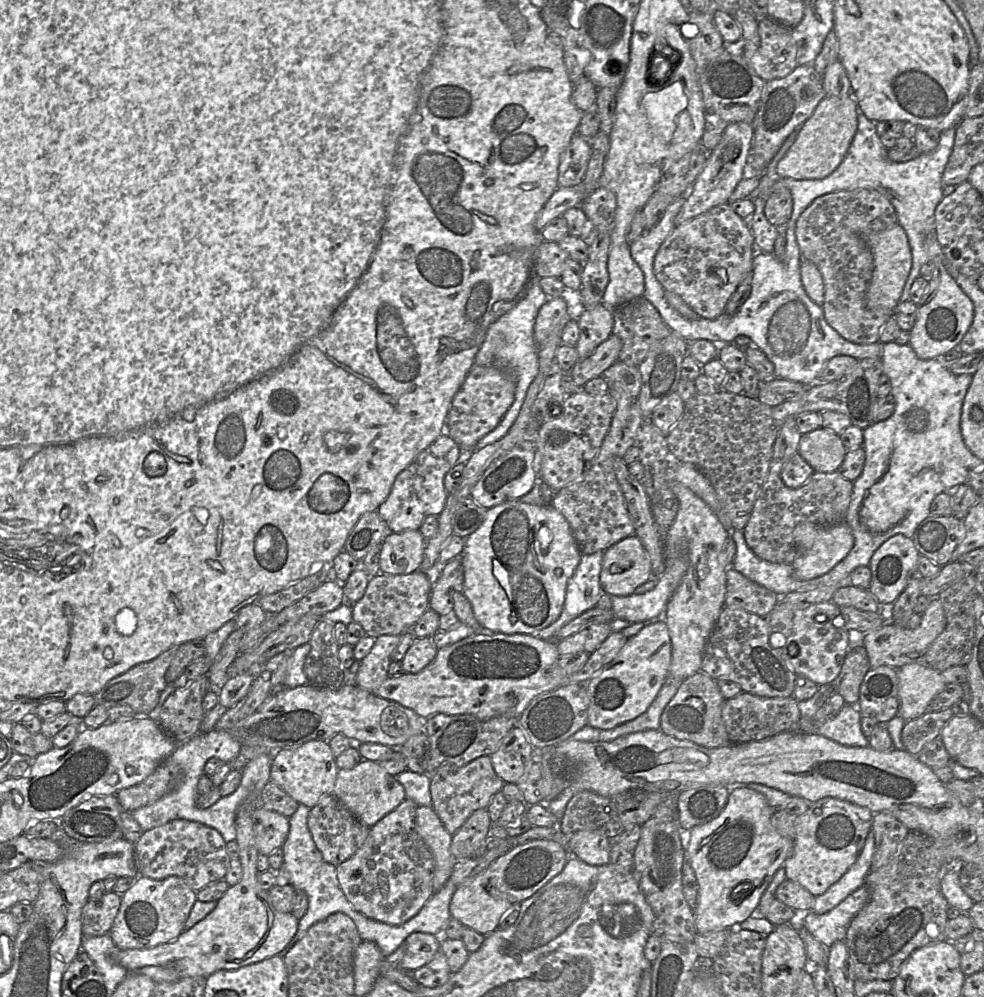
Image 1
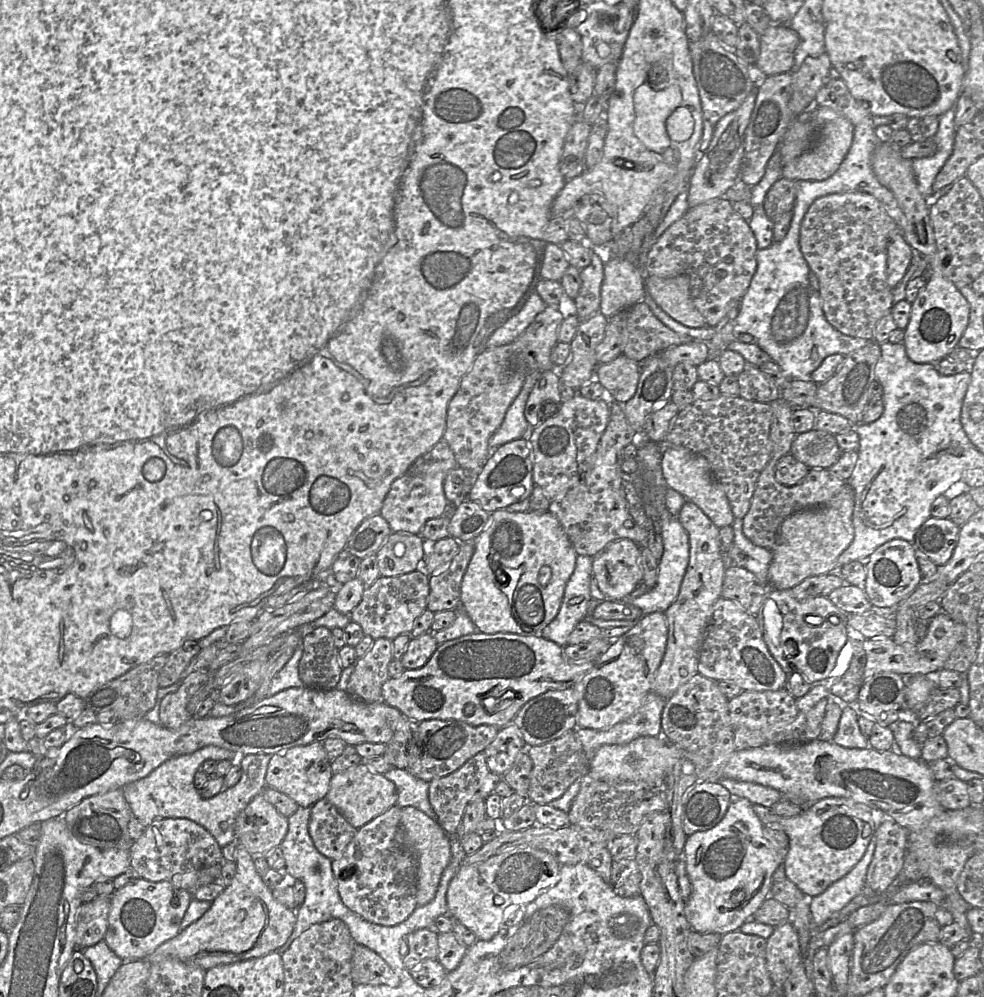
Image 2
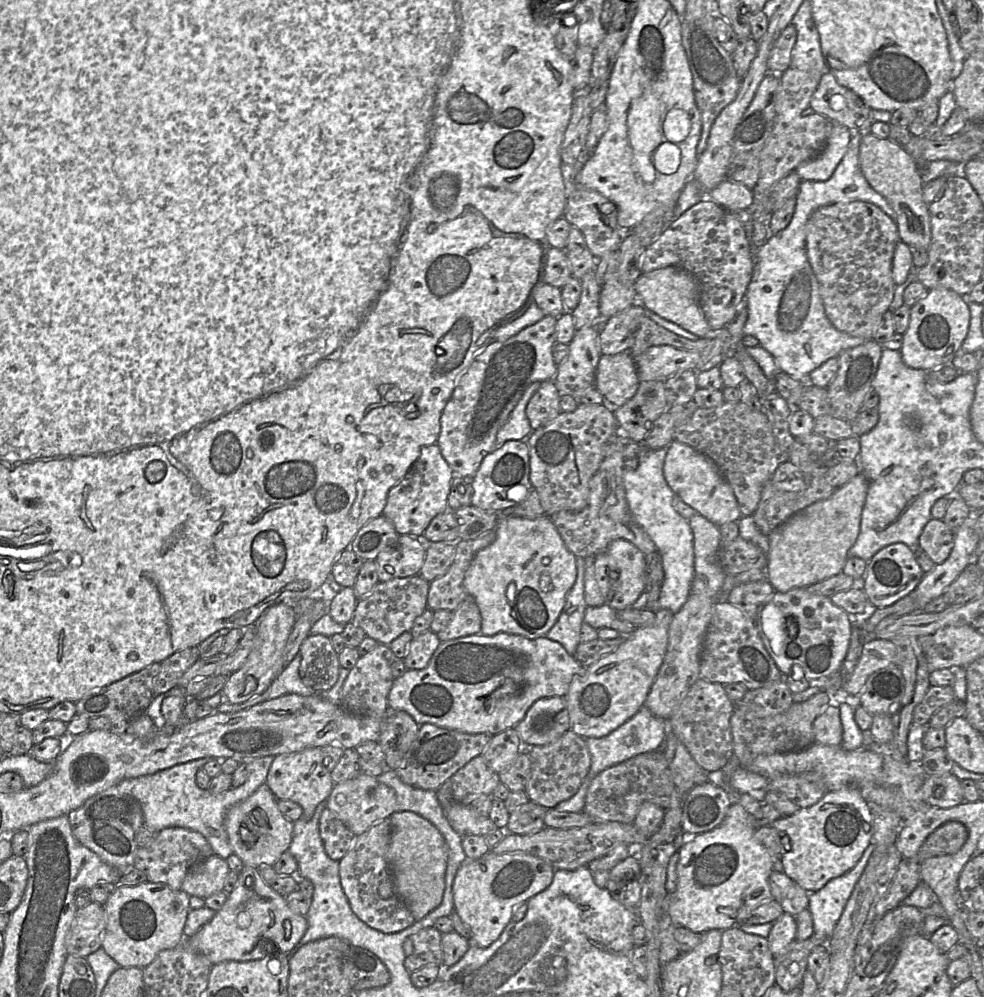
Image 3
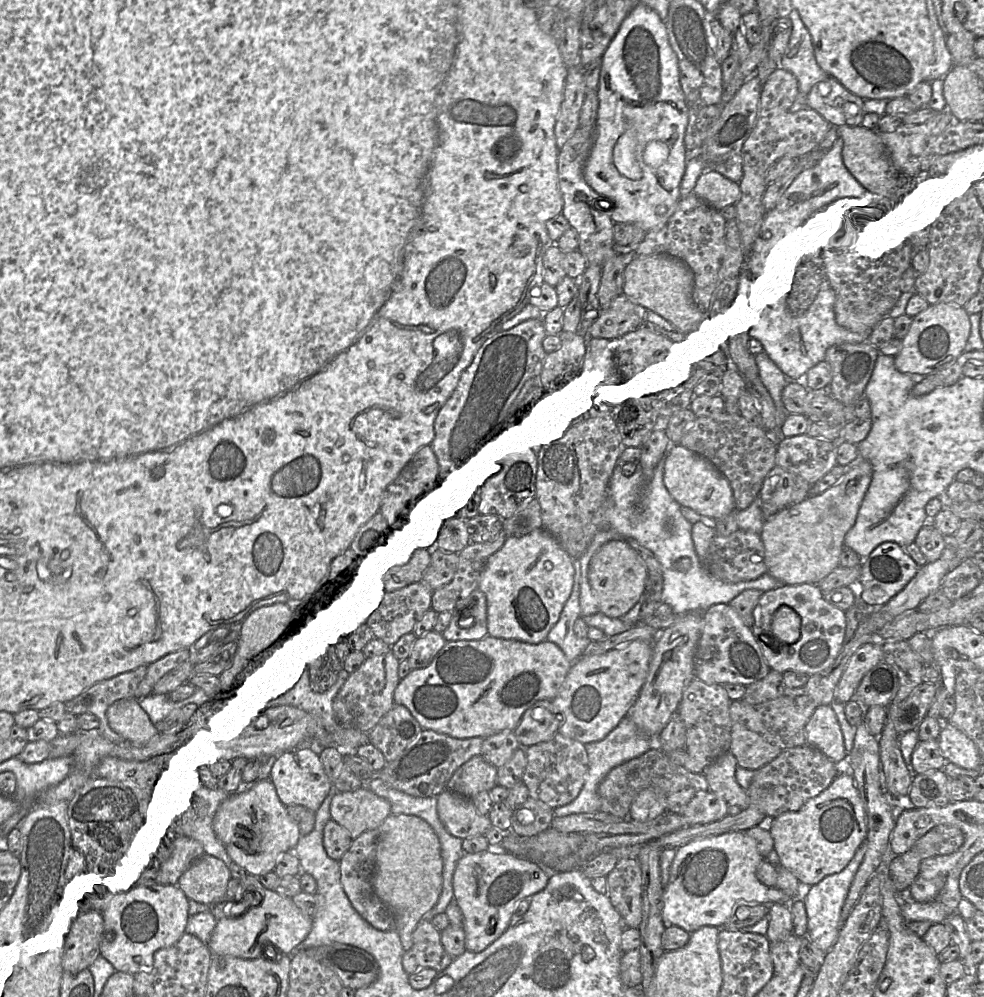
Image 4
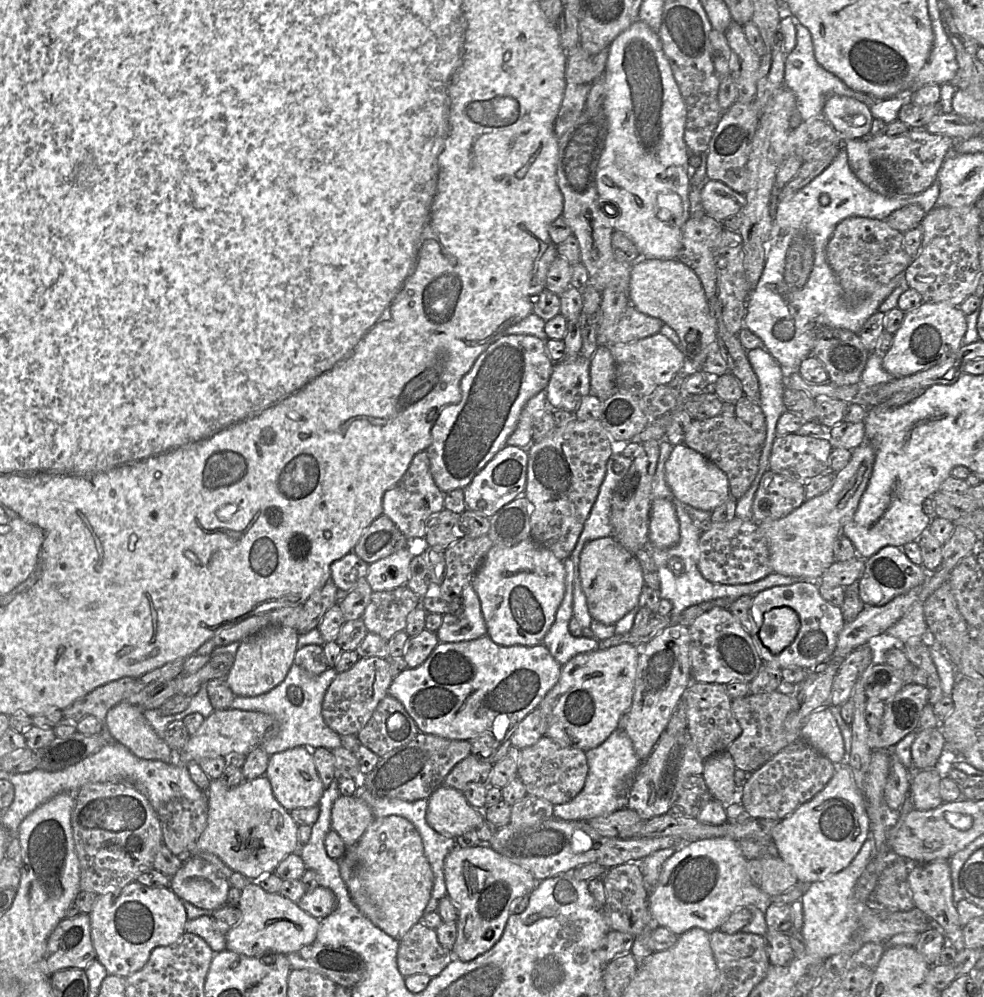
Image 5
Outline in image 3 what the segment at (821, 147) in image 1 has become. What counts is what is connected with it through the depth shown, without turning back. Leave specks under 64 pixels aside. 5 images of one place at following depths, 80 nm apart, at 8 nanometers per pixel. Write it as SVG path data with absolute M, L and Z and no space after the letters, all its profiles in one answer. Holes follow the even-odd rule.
M831 123L824 149L814 158L801 163L795 173L802 181L827 181L847 152L852 132L838 123Z

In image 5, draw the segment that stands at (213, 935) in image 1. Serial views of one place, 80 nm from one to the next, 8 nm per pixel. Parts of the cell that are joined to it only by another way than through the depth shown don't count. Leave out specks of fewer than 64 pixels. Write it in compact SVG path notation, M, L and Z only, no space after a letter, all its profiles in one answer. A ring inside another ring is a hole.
M251 881L241 890L238 907L241 919L225 935L226 950L248 957L265 957L273 956L269 954L289 955L315 943L319 919L306 913L298 904L280 893L265 891L257 881Z

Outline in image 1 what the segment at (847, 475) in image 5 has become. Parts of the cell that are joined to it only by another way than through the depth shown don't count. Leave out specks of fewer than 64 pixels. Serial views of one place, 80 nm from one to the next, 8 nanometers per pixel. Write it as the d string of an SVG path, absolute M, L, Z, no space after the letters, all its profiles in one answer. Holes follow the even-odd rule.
M845 521L834 526L803 522L794 528L793 538L797 546L797 556L791 565L799 580L810 580L826 574L849 553L854 544L853 534Z

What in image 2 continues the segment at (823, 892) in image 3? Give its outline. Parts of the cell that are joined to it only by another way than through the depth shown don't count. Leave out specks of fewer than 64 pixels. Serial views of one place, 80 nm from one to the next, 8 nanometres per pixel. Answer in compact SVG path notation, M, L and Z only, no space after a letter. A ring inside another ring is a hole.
M875 837L871 840L859 862L842 878L831 884L823 893L808 898L813 926L821 926L844 908L865 887L866 873L875 850Z

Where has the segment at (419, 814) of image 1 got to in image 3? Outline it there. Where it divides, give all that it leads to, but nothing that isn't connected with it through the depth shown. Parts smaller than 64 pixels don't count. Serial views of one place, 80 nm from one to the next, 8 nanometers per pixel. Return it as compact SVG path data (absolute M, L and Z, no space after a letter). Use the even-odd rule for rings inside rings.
M395 811L389 820L391 833L387 861L394 890L407 904L415 921L418 921L442 901L449 848L438 828L415 812Z

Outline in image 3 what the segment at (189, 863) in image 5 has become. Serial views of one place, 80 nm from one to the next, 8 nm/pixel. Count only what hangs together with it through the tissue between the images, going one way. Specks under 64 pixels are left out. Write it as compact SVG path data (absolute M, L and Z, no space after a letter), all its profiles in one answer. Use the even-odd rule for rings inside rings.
M213 854L188 871L181 889L190 896L206 899L224 890L225 879L229 871L226 860Z

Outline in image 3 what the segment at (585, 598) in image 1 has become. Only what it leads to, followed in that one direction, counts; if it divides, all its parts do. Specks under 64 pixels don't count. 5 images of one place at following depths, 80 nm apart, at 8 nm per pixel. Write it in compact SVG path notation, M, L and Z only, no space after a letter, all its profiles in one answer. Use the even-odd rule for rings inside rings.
M585 558L576 559L577 576L574 585L567 594L562 612L546 637L559 642L574 657L581 643L581 625L587 608L584 589Z

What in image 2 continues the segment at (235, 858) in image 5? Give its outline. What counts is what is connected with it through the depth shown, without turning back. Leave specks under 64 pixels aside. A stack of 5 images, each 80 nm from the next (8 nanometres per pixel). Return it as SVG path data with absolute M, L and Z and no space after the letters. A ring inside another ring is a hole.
M262 794L255 796L239 814L235 841L253 857L266 857L280 847L288 831L288 819L280 814Z

